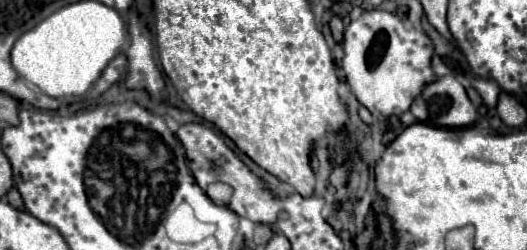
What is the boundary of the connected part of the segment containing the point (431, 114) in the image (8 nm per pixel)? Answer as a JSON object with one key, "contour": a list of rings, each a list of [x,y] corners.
{"contour":[[[440,76],[422,88],[422,94],[412,102],[410,112],[424,124],[440,128],[464,128],[474,124],[476,108],[472,106],[466,88],[454,76]]]}

